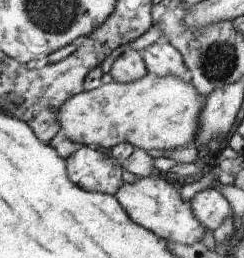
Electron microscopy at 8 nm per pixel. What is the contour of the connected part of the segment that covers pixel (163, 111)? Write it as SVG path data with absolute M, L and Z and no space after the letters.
M147 73L143 78L130 83L102 83L101 86L90 91L83 91L66 100L57 112L59 130L73 142L110 150L121 143L131 143L135 148L143 150L183 149L190 147L199 132L199 114L203 110L205 99L195 90L195 86L188 78L176 76L160 77Z

